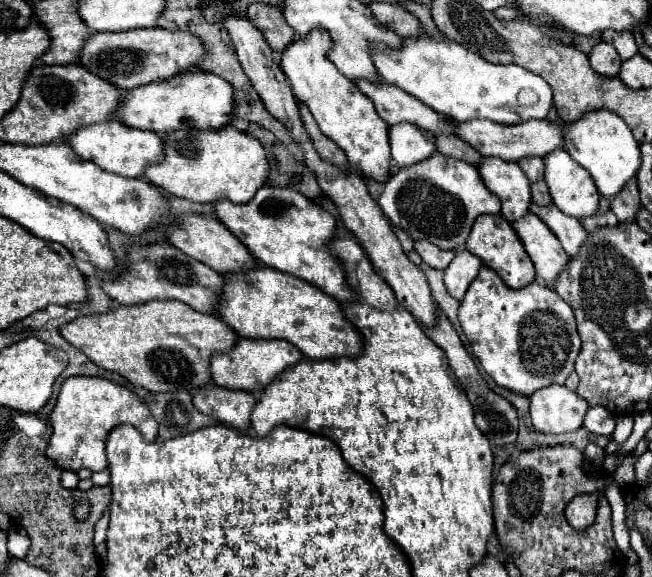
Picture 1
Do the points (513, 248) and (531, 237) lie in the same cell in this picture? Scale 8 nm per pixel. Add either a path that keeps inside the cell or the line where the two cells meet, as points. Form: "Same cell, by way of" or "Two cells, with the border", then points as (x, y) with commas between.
Two cells, with the border (512, 225), (536, 267), (536, 280)

